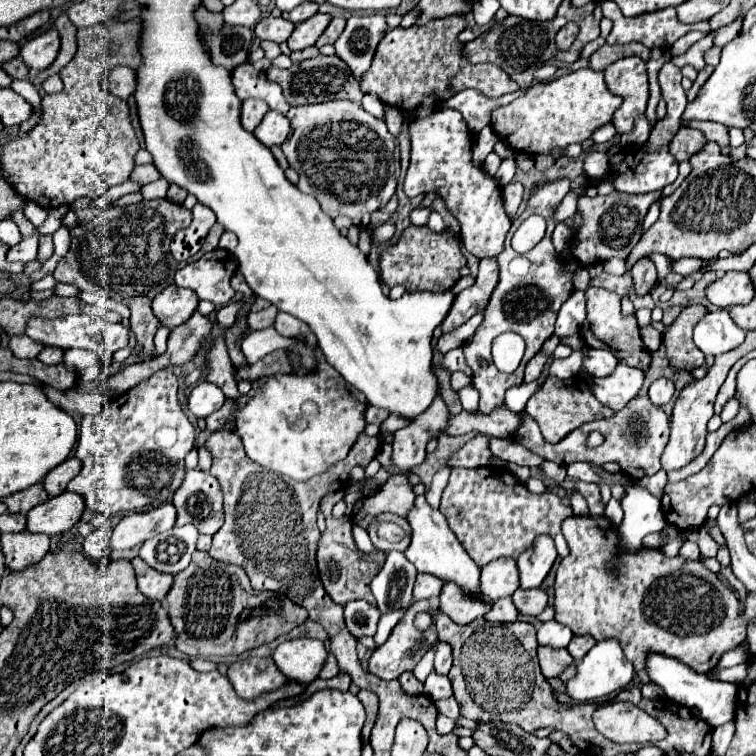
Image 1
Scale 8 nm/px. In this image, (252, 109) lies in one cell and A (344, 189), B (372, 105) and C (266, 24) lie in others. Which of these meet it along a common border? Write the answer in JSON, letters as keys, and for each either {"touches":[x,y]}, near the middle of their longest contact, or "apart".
{"A":{"touches":[259,99]},"B":"apart","C":"apart"}

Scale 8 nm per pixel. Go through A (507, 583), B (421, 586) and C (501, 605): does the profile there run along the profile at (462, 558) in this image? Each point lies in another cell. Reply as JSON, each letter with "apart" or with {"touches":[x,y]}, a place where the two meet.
{"A":{"touches":[479,582]},"B":{"touches":[433,575]},"C":"apart"}

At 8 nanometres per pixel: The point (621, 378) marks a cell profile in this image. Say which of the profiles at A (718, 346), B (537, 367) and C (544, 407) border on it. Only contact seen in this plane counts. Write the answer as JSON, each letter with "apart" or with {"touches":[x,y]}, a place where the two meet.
{"A":"apart","B":"apart","C":{"touches":[597,400]}}

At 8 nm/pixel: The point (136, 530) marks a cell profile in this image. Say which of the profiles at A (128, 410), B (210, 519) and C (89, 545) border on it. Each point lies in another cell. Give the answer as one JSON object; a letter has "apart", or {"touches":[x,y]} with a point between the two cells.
{"A":{"touches":[156,506]},"B":{"touches":[175,510]},"C":{"touches":[109,538]}}

